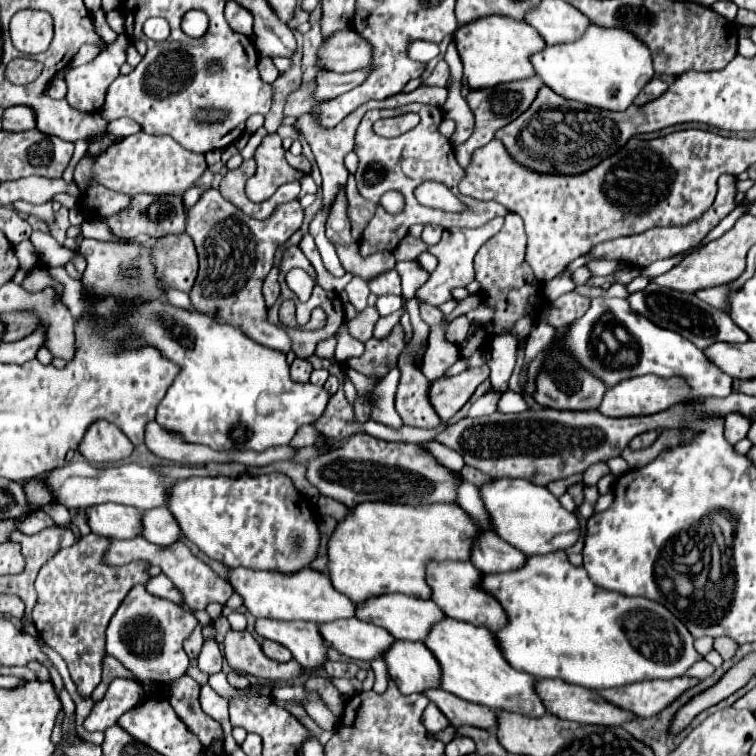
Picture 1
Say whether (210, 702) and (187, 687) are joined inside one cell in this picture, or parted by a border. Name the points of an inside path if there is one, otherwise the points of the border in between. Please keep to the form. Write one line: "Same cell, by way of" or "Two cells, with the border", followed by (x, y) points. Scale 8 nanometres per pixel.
Two cells, with the border (200, 687), (200, 705), (203, 709), (203, 712), (211, 716), (211, 718), (217, 720), (217, 722), (219, 722), (219, 724), (221, 724), (222, 726)

